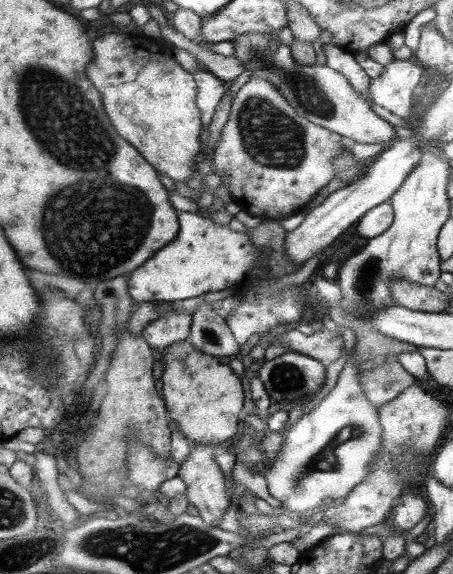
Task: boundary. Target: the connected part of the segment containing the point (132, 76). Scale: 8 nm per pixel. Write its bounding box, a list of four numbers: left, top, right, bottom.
[87,32,205,182]

